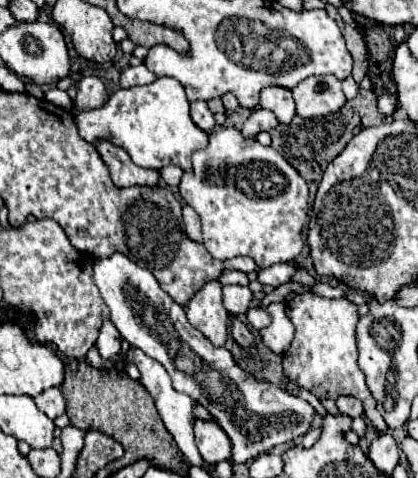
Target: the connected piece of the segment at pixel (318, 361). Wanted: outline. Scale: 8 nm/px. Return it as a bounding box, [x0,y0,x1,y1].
[283,293,387,431]

